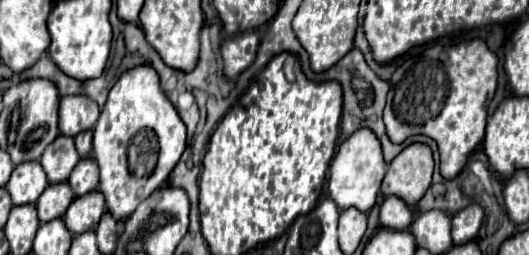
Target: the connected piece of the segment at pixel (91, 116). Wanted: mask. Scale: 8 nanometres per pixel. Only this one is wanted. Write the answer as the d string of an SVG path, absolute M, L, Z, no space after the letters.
M63 96L59 106L59 132L77 136L83 130L93 130L99 120L99 106L89 96Z

